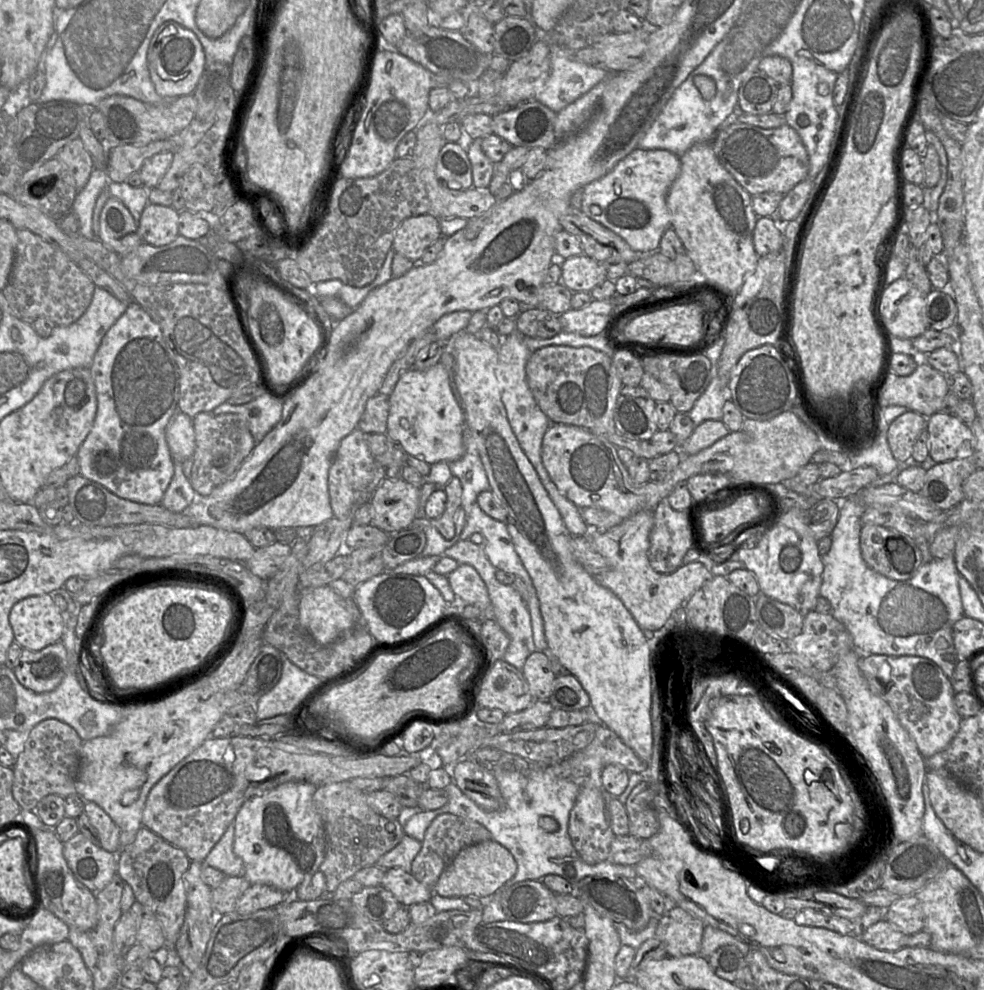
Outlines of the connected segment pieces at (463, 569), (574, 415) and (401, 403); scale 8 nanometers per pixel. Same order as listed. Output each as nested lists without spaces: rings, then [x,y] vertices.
[[[459,564],[447,575],[447,579],[456,597],[464,604],[479,607],[483,618],[493,618],[487,587],[475,568],[468,564]]]
[[[586,346],[537,349],[527,360],[526,380],[535,402],[551,423],[575,425],[593,434],[617,433],[613,411],[623,384],[605,353]]]
[[[441,362],[425,371],[414,368],[406,371],[388,397],[390,408],[386,433],[408,455],[430,465],[452,462],[463,455],[465,414],[453,394],[447,370]]]

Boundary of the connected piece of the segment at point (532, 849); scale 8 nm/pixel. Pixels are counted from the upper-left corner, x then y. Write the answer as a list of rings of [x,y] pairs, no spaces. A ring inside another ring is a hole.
[[[491,765],[491,772],[497,780],[503,799],[503,806],[496,811],[486,811],[468,798],[451,782],[445,791],[448,802],[436,810],[405,810],[404,833],[420,842],[423,841],[427,828],[440,814],[451,813],[464,819],[477,822],[489,830],[492,840],[504,846],[513,855],[517,863],[515,876],[506,883],[506,887],[523,881],[542,881],[547,875],[558,875],[572,884],[588,876],[622,876],[637,879],[635,866],[615,864],[610,860],[589,865],[582,860],[574,848],[568,834],[569,814],[580,789],[577,781],[566,780],[550,775],[544,770],[546,766],[534,765],[527,776],[515,769],[503,769],[499,765]],[[541,816],[554,818],[559,828],[556,832],[546,832],[539,826]]]

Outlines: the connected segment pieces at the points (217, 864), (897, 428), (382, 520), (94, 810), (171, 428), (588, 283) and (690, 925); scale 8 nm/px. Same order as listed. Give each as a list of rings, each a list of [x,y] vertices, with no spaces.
[[[234,821],[204,859],[204,864],[222,871],[226,876],[243,877],[245,865],[233,851]]]
[[[908,410],[897,417],[888,428],[887,439],[893,456],[899,463],[912,458],[915,442],[927,427],[927,418]]]
[[[386,478],[374,491],[372,525],[393,534],[407,529],[418,516],[419,487],[403,479]]]
[[[85,801],[84,813],[97,832],[99,845],[108,852],[118,854],[120,830],[111,817],[96,803]]]
[[[178,411],[166,428],[166,442],[174,461],[191,459],[196,446],[193,418]]]
[[[555,253],[554,263],[561,266],[561,282],[573,293],[590,292],[607,279],[601,263],[584,254],[563,259]]]
[[[679,906],[659,917],[655,937],[665,944],[667,957],[698,955],[704,923]]]

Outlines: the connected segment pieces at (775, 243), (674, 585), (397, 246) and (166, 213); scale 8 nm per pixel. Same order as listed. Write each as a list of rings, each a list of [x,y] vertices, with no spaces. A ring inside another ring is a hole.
[[[776,214],[770,217],[758,217],[753,231],[753,246],[761,257],[783,248],[784,236],[780,220]]]
[[[642,510],[605,532],[591,528],[590,541],[593,548],[608,562],[608,570],[594,576],[598,583],[622,601],[641,629],[658,630],[677,608],[682,608],[698,588],[712,579],[713,574],[699,561],[681,564],[671,573],[655,571],[648,560],[652,526],[653,510]]]
[[[429,212],[403,220],[395,232],[392,248],[416,264],[420,263],[425,250],[441,236],[440,220]]]
[[[148,203],[138,221],[138,232],[143,243],[165,246],[178,236],[179,212],[171,206]]]

